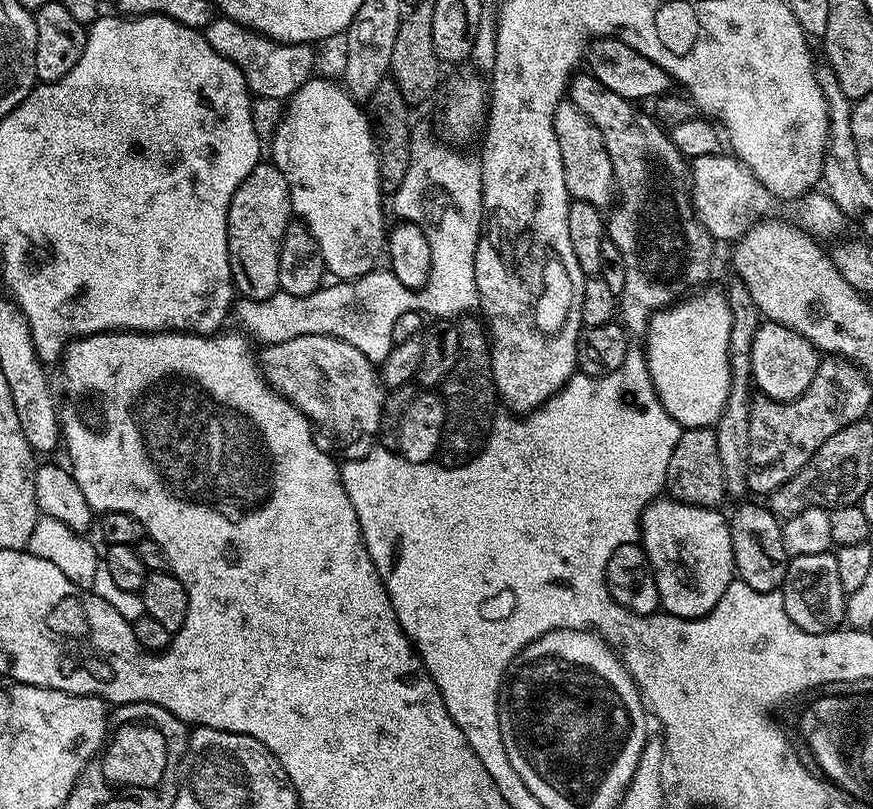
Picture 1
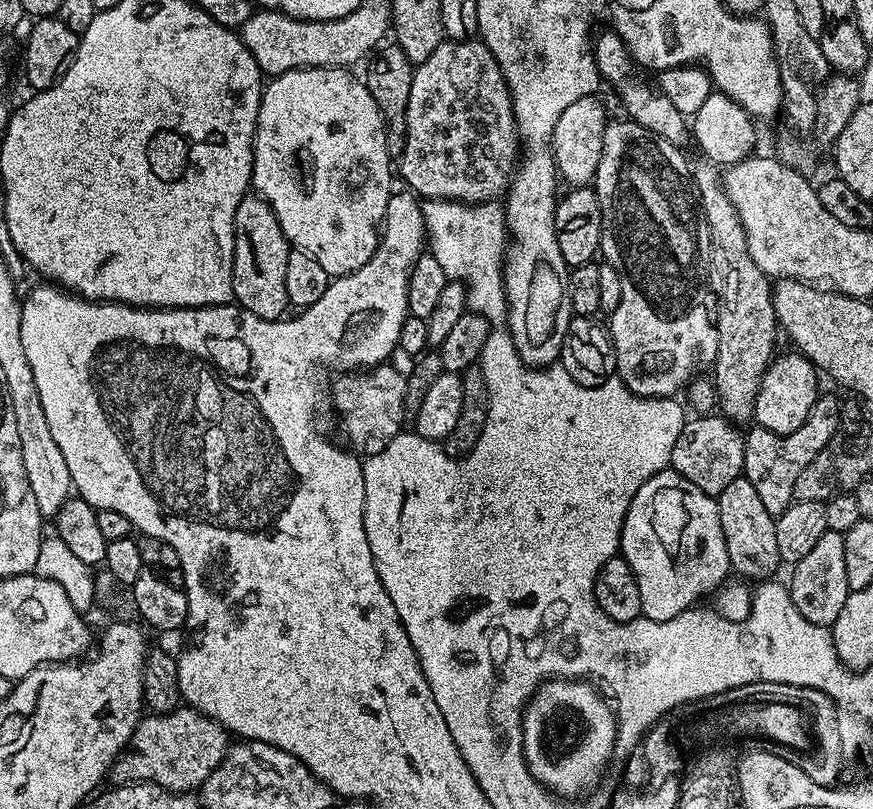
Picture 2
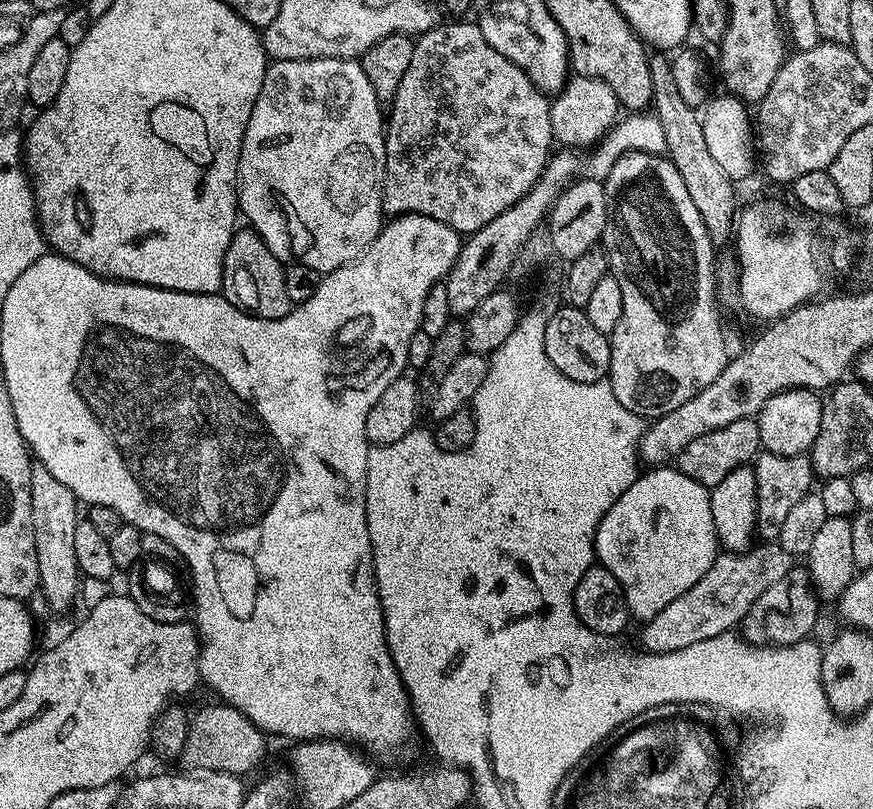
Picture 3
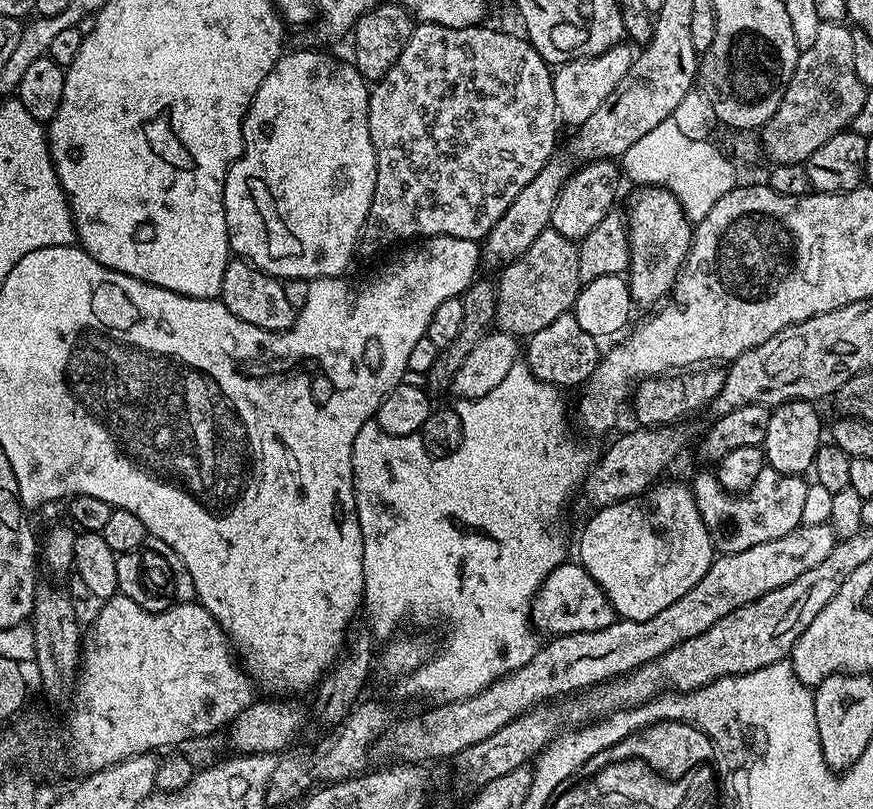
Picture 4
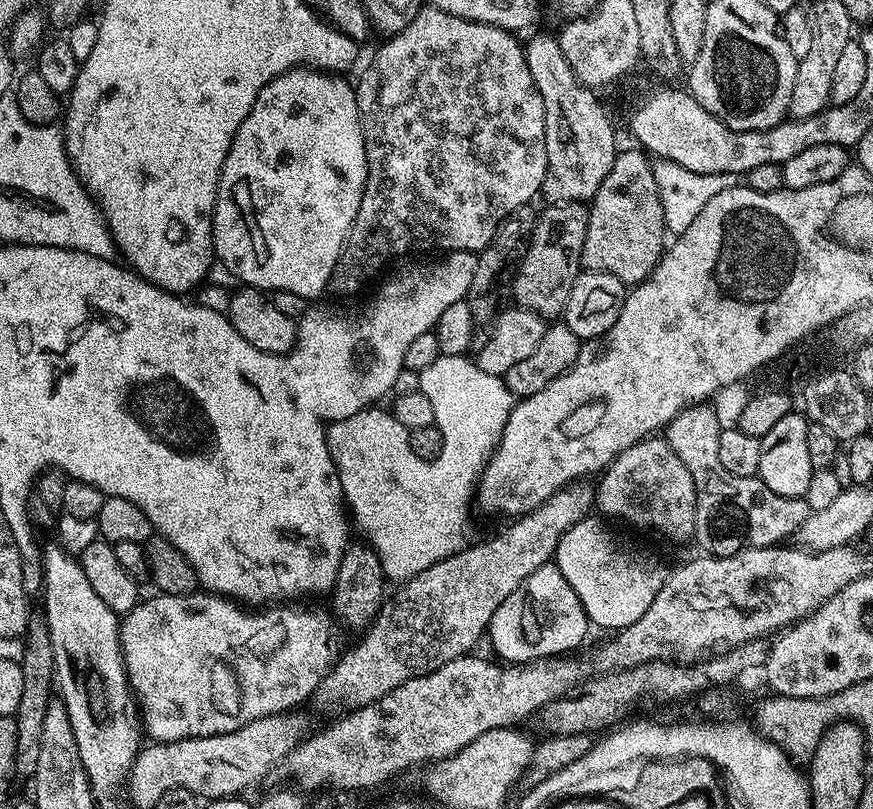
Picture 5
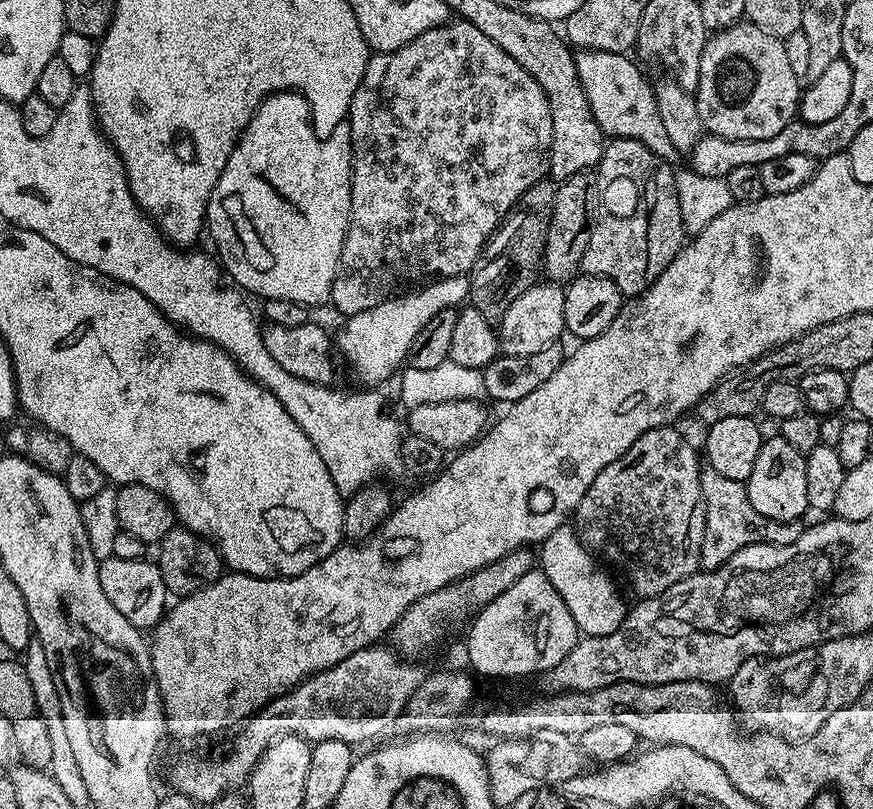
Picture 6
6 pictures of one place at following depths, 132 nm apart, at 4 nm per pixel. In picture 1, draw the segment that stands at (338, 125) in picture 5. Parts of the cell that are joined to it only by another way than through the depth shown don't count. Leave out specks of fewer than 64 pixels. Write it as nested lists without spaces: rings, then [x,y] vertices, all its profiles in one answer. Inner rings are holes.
[[[319,78],[304,83],[288,97],[283,108],[284,117],[272,132],[270,162],[286,178],[292,211],[318,242],[327,275],[340,282],[357,280],[373,271],[379,260],[381,263],[386,248],[384,208],[380,205],[380,159],[369,113],[360,109],[363,107],[344,89],[343,83]]]

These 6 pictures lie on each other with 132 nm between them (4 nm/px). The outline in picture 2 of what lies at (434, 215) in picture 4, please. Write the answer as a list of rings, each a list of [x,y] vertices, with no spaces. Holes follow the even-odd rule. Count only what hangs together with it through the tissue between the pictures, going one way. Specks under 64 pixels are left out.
[[[479,38],[470,40],[445,39],[426,62],[415,65],[410,82],[410,100],[406,102],[406,132],[404,134],[404,149],[398,157],[398,176],[405,180],[407,187],[417,197],[424,200],[460,200],[464,204],[485,204],[488,200],[503,197],[508,191],[508,183],[512,180],[512,173],[516,171],[518,157],[522,152],[520,136],[516,133],[516,119],[512,113],[512,95],[508,93],[506,78],[502,78],[500,64],[490,54],[490,50]]]

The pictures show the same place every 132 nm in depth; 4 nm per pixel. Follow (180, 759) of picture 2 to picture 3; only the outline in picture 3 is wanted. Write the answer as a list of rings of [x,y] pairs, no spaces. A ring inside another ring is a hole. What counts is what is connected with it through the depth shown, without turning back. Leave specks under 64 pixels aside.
[[[215,702],[216,704],[208,704],[205,708],[200,708],[191,717],[188,725],[188,737],[186,738],[186,746],[184,747],[183,763],[188,763],[192,770],[203,770],[204,772],[225,772],[226,774],[234,774],[241,778],[247,777],[247,772],[252,772],[264,760],[264,740],[265,733],[254,726],[254,722],[250,722],[250,718],[246,718],[246,714],[239,712],[234,706],[223,702]]]

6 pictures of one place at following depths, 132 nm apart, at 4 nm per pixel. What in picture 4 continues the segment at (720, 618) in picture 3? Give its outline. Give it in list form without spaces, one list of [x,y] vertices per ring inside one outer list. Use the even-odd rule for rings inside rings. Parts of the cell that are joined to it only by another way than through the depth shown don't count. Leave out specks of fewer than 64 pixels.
[[[831,524],[803,525],[783,538],[774,538],[774,542],[762,542],[762,546],[750,546],[750,550],[717,555],[702,582],[698,582],[694,590],[682,594],[674,606],[666,606],[662,614],[654,614],[654,618],[617,619],[615,624],[602,630],[575,632],[549,639],[542,646],[542,654],[552,656],[554,695],[564,698],[569,694],[579,694],[633,672],[638,666],[674,650],[674,646],[714,626],[718,618],[726,618],[726,614],[754,602],[770,590],[778,590],[786,586],[786,582],[794,582],[798,574],[806,574],[806,570],[818,566],[836,543],[838,537]]]

